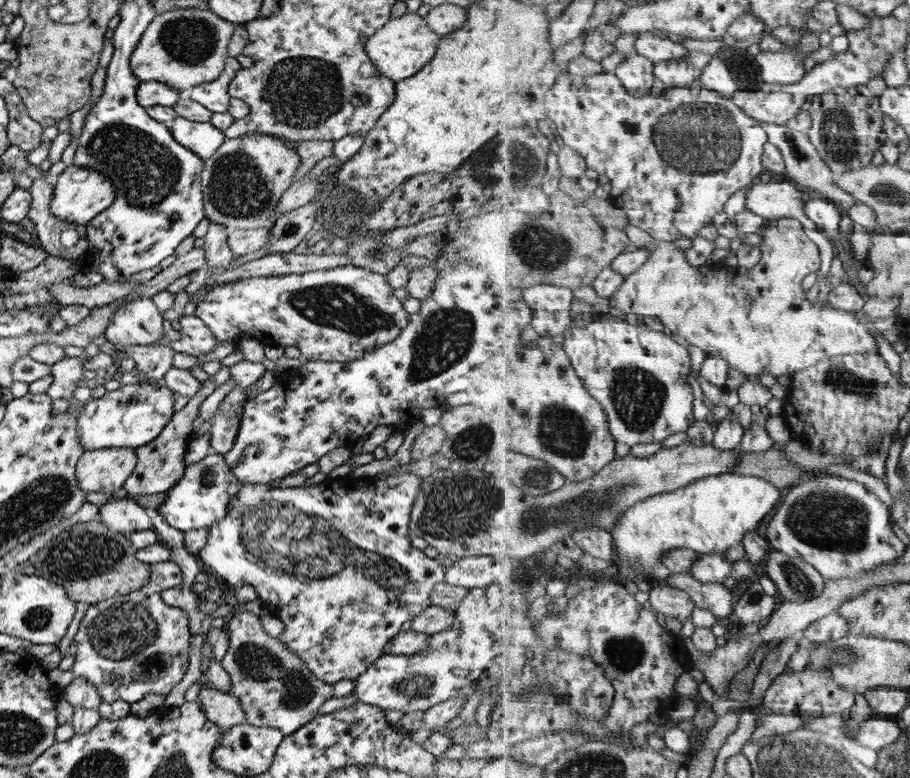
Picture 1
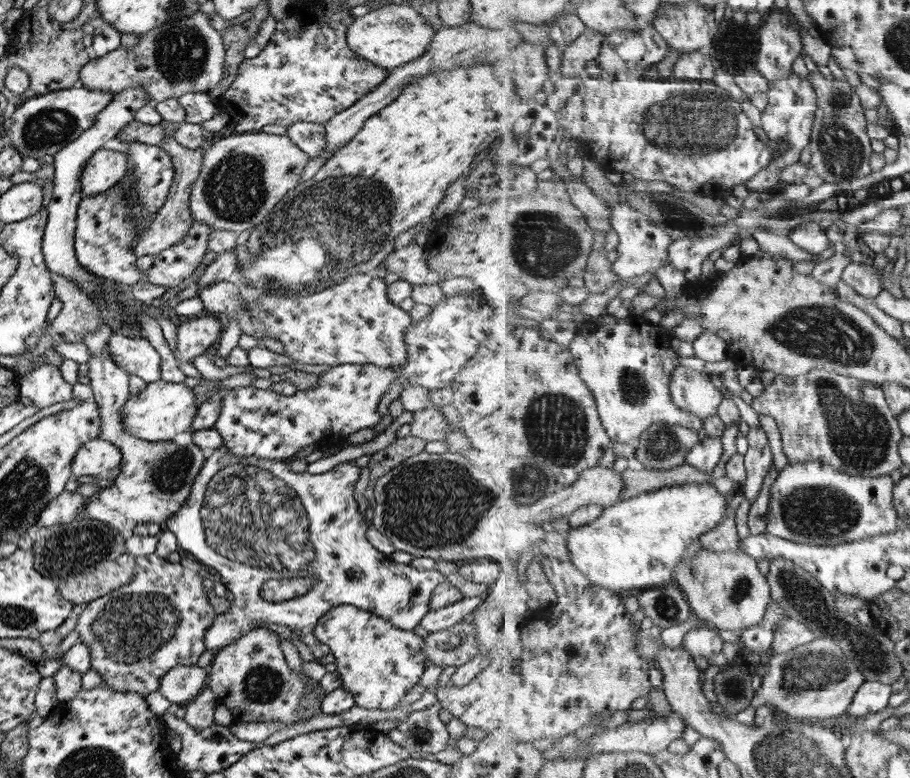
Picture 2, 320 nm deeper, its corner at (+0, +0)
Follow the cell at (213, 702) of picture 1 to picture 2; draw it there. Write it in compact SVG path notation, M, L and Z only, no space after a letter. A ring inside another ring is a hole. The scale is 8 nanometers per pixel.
M177 665L158 680L157 692L175 706L184 705L202 691L205 678L205 670L197 665Z

